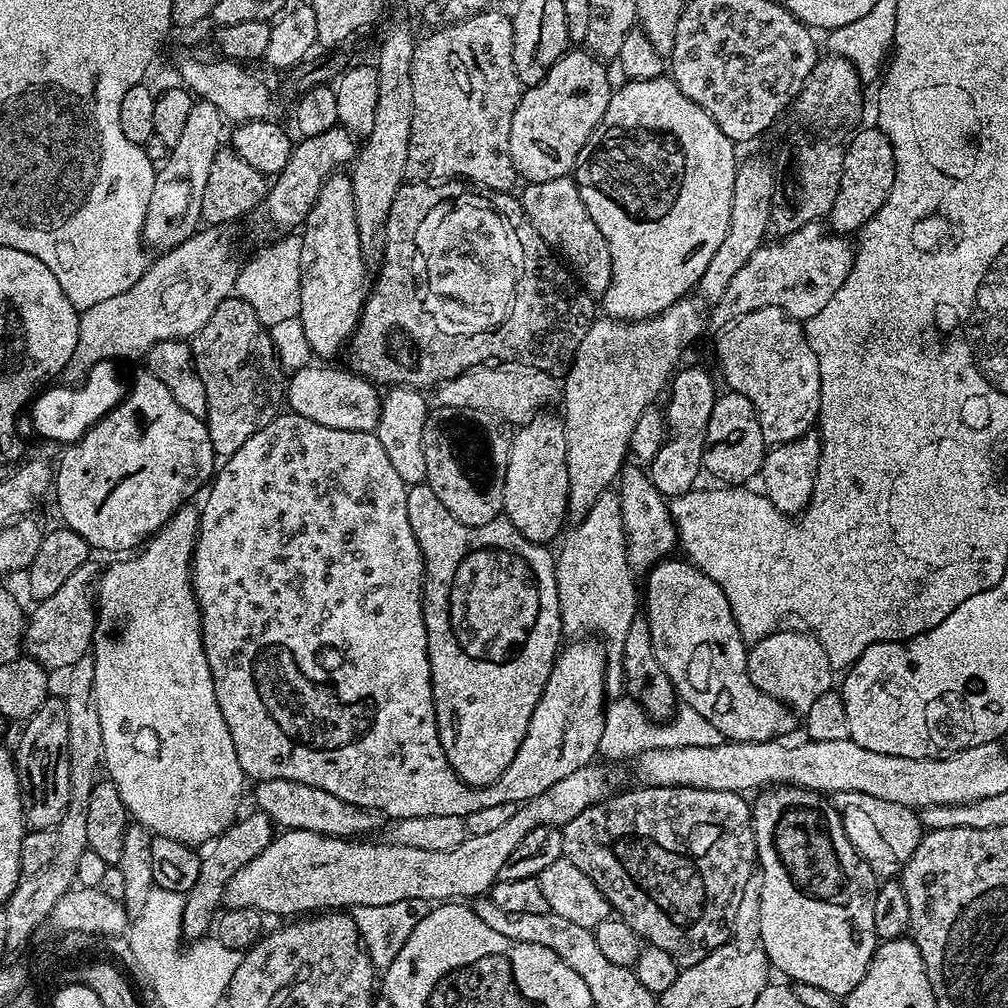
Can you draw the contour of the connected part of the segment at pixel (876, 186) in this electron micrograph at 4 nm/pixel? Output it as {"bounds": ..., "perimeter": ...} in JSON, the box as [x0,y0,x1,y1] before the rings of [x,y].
{"bounds":[826,126,896,233],"perimeter":[[[879,126],[871,127],[854,133],[852,141],[844,148],[842,186],[838,186],[838,198],[834,198],[834,206],[826,218],[827,227],[833,233],[859,233],[864,224],[882,210],[882,202],[890,198],[890,186],[894,186],[896,173],[894,146],[890,146],[890,138],[886,138]]]}

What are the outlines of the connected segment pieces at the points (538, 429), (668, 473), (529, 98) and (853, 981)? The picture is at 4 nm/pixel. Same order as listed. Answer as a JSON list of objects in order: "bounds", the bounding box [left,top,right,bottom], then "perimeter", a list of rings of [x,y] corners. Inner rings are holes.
[{"bounds":[503,414,568,545],"perimeter":[[[548,414],[533,415],[511,433],[503,515],[518,526],[526,538],[535,544],[547,545],[552,542],[548,540],[561,535],[560,527],[568,516],[568,467],[563,419],[559,415],[544,415]]]},{"bounds":[646,368,718,498],"perimeter":[[[684,368],[673,375],[667,389],[666,435],[664,445],[654,454],[646,471],[654,486],[666,498],[681,496],[697,487],[704,463],[704,435],[710,422],[710,410],[718,395],[712,376],[704,368]],[[672,388],[672,389],[671,389]]]},{"bounds":[510,50,614,184],"perimeter":[[[569,50],[558,58],[558,62],[554,62],[554,66],[550,66],[542,82],[523,89],[510,126],[510,158],[521,181],[537,184],[573,175],[578,154],[582,154],[582,146],[586,146],[590,134],[606,114],[606,106],[614,91],[614,84],[608,81],[608,72],[604,68],[607,68],[605,61],[591,52]]]},{"bounds":[751,784,878,998],"perimeter":[[[777,784],[763,789],[756,798],[751,810],[758,875],[762,878],[759,947],[768,955],[769,965],[789,976],[784,977],[789,981],[830,990],[838,998],[846,997],[862,982],[876,953],[874,898],[878,879],[872,873],[873,865],[850,846],[842,818],[827,795],[796,784]]]}]

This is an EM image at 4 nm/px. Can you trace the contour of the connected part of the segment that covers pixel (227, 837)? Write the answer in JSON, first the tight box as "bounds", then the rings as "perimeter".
{"bounds":[181,810,274,942],"perimeter":[[[252,810],[249,816],[241,815],[233,820],[231,826],[221,836],[207,840],[199,849],[200,865],[198,882],[185,895],[185,910],[182,912],[181,933],[188,942],[198,941],[209,935],[214,921],[226,900],[228,883],[246,862],[252,862],[270,846],[274,839],[274,825],[264,812]]]}

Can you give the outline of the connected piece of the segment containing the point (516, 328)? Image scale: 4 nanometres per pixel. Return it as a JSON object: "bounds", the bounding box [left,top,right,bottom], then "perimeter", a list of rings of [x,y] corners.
{"bounds":[346,182,598,390],"perimeter":[[[405,182],[396,192],[388,220],[384,224],[384,250],[380,264],[380,273],[376,276],[376,285],[371,285],[367,293],[364,309],[360,312],[360,320],[352,332],[352,338],[346,345],[347,367],[372,381],[377,386],[419,386],[428,390],[433,386],[439,386],[445,380],[454,378],[471,368],[479,368],[481,364],[493,363],[492,348],[496,347],[497,361],[518,362],[526,366],[534,366],[546,374],[557,378],[563,377],[576,356],[578,346],[582,346],[582,338],[586,338],[586,330],[590,330],[593,320],[597,319],[598,308],[594,305],[593,297],[584,291],[579,279],[562,263],[561,257],[553,252],[548,244],[534,230],[534,226],[528,221],[528,215],[524,212],[523,203],[515,200],[515,195],[507,192],[487,192],[478,190],[478,198],[486,198],[492,208],[502,208],[510,222],[516,226],[518,234],[522,234],[522,240],[526,244],[526,258],[534,262],[528,264],[528,276],[522,280],[524,294],[520,296],[520,302],[514,302],[514,314],[508,312],[506,326],[500,328],[498,334],[494,334],[494,342],[490,334],[474,336],[474,338],[446,338],[437,332],[428,336],[428,342],[420,352],[421,356],[416,360],[416,372],[408,376],[404,368],[400,368],[398,361],[392,357],[388,350],[390,336],[395,328],[407,330],[410,326],[408,308],[420,308],[420,302],[416,296],[412,296],[412,278],[410,278],[410,248],[412,248],[412,234],[426,212],[426,208],[432,204],[432,200],[440,198],[438,182]]]}

